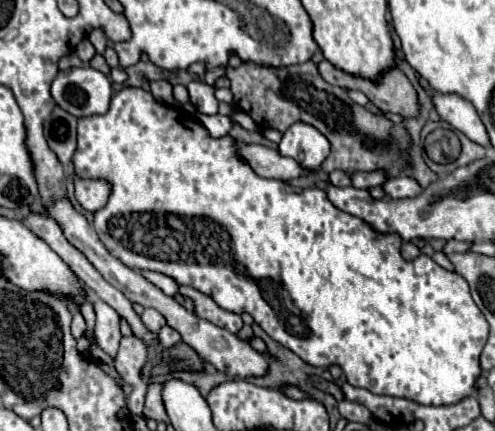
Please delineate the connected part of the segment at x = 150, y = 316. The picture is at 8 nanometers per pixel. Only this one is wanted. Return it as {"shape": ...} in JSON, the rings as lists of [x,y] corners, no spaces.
{"shape":[[[144,309],[142,321],[144,321],[144,325],[146,325],[148,329],[152,329],[152,331],[160,331],[160,329],[166,325],[164,317],[162,317],[156,309]]]}

